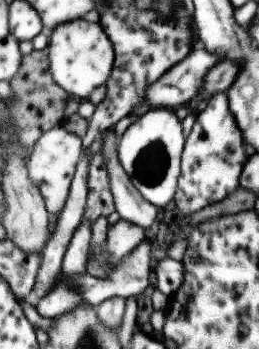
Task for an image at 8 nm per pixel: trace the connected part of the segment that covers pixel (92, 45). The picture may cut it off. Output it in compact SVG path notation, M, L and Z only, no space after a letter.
M94 17L58 25L49 32L49 70L53 81L72 98L88 99L94 89L104 86L114 64L114 49L110 39Z

